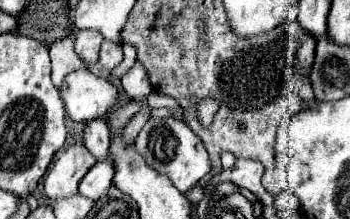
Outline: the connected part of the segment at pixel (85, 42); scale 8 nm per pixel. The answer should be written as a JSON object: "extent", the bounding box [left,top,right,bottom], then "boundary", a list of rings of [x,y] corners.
{"extent":[76,30,104,66],"boundary":[[[80,30],[76,36],[76,54],[90,66],[98,64],[98,52],[104,38],[98,30]]]}

